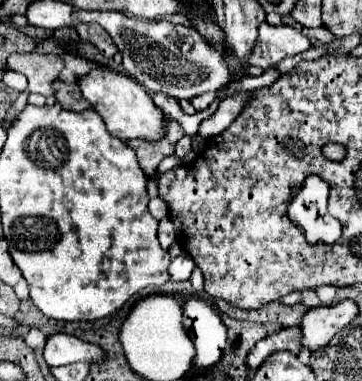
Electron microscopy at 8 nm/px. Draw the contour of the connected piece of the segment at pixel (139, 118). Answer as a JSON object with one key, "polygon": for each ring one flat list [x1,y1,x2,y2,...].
{"polygon":[[97,67,91,69,89,75,79,79,79,87,83,97,87,97,87,101,93,103,93,109,101,115,101,119,105,121,109,133,121,141,129,141,129,139,143,139,149,143,161,141,165,137,165,119,167,115,163,113,163,109,159,109,153,99,147,95,145,87,135,83,131,77,113,71,109,67]]}

